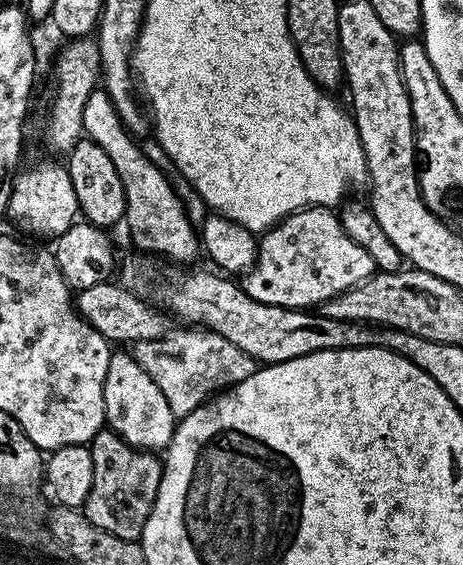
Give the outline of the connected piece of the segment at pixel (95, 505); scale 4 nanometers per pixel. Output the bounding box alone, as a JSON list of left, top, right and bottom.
[84,427,162,541]

